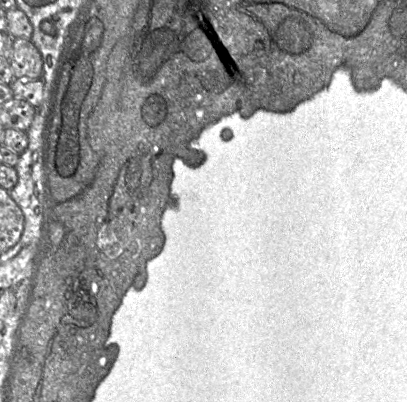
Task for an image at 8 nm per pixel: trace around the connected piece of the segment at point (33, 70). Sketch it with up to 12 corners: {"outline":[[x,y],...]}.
{"outline":[[13,38],[14,79],[41,79],[43,60],[29,39]]}

